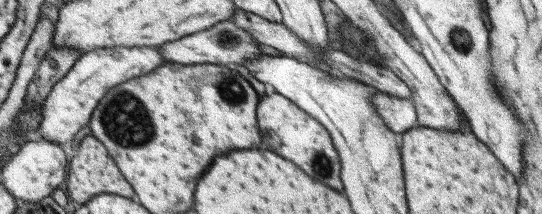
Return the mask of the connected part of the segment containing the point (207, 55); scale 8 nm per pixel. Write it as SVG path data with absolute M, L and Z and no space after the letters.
M219 22L217 26L211 26L208 30L191 33L185 38L179 38L175 42L169 42L169 46L159 46L161 54L165 54L165 60L179 62L179 64L201 64L201 62L211 62L211 64L242 64L244 61L255 60L262 56L257 49L255 40L248 31L244 31L233 22Z

